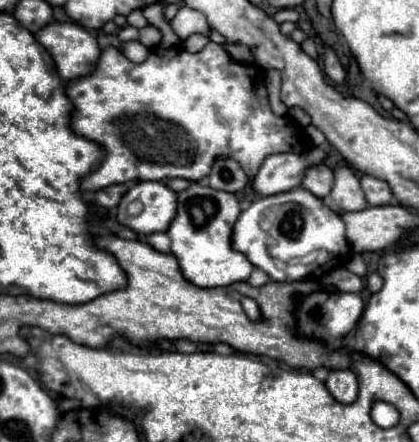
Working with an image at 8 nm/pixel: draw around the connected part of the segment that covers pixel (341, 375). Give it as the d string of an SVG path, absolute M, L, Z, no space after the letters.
M333 369L325 381L331 395L341 403L353 403L357 399L357 377L351 369Z

